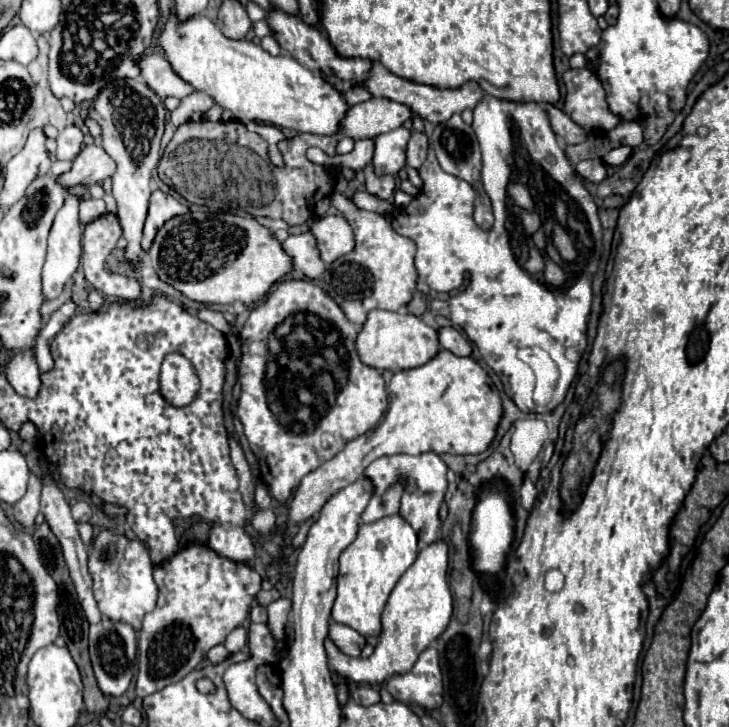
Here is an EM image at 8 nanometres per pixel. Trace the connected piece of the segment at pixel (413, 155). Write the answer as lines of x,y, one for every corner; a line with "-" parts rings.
412,130
412,136
410,136
410,142
408,142
408,166
412,168
420,168
422,162
426,160
426,150
428,150
428,138
424,132
418,132
418,130

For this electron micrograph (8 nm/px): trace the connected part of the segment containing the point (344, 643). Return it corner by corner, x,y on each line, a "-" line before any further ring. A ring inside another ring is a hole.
338,622
330,624
330,638
338,646
338,650
344,652
346,656
360,656
362,648
366,646
366,640
362,634
358,634
354,628
338,624

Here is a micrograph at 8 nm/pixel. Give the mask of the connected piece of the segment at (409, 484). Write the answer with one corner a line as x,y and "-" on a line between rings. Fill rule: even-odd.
426,452
426,454
418,454
418,456
410,456
410,454
382,456
364,470
364,476
372,480
374,492
378,496
382,496
395,481
404,477
406,485
402,492
402,500
400,500
400,516
416,530
416,534
424,546
424,544
432,544
438,540
438,536
436,536
436,532
440,528
438,510
440,510
440,504
444,500
446,486
448,486
446,472
448,472
448,468
440,460
440,456
436,452

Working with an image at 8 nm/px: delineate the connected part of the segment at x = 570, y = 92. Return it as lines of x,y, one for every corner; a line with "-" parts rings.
588,68
568,70
564,82
566,100
562,110
586,132
608,132
622,122
620,116
610,112
602,82

